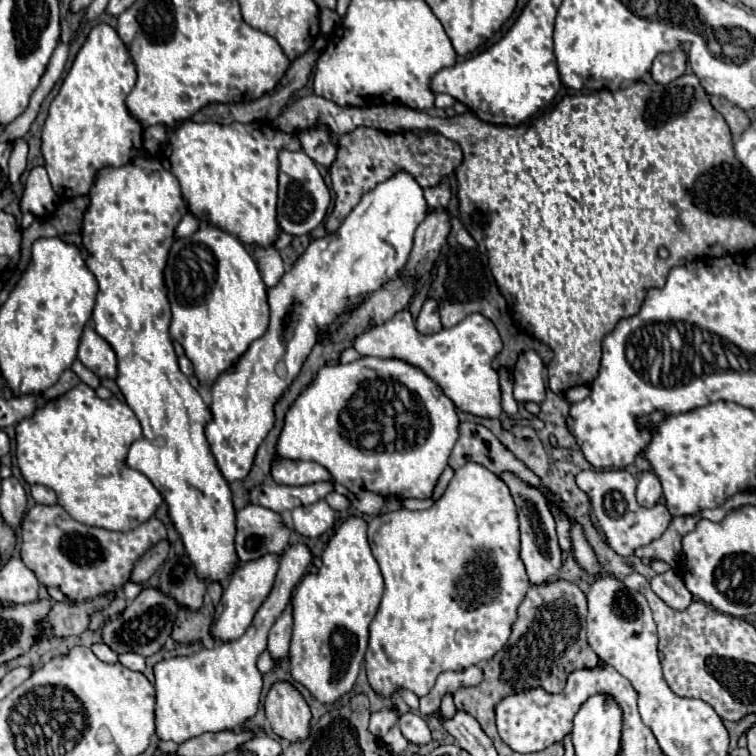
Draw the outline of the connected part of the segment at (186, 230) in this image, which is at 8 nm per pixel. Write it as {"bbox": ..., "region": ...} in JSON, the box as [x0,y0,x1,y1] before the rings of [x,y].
{"bbox":[175,212,203,238],"region":[[[187,212],[185,216],[183,216],[183,220],[179,222],[179,226],[177,226],[177,230],[175,230],[175,236],[177,238],[183,238],[183,236],[191,236],[197,228],[201,228],[203,226],[203,222],[195,216],[195,214],[191,214],[191,212]]]}

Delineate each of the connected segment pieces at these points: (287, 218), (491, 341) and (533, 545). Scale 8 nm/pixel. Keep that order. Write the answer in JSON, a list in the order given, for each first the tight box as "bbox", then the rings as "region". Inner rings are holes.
[{"bbox":[277,150,331,236],"region":[[[283,150],[279,154],[279,200],[277,200],[277,224],[291,236],[303,236],[315,230],[331,204],[331,194],[323,182],[315,162],[305,152]]]},{"bbox":[353,312,503,418],"region":[[[397,312],[391,320],[381,324],[381,328],[373,328],[357,336],[353,348],[363,356],[375,356],[383,360],[397,358],[419,368],[461,412],[469,412],[479,418],[497,418],[503,412],[497,372],[491,368],[491,362],[501,352],[503,344],[495,324],[481,314],[467,316],[453,328],[443,328],[437,334],[425,336],[417,332],[409,312]]]},{"bbox":[501,474,563,584],"region":[[[501,474],[501,478],[509,486],[511,496],[517,504],[519,524],[521,524],[521,560],[525,562],[529,582],[531,584],[545,584],[551,578],[555,578],[555,574],[563,566],[563,552],[557,542],[555,518],[547,506],[547,500],[543,498],[543,494],[537,488],[529,488],[523,480],[517,480],[517,476],[513,476],[513,474]]]}]

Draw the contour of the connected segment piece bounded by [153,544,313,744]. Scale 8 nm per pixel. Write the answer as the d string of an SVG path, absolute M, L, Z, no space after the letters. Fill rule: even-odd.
M293 544L285 550L273 590L241 638L217 644L215 648L203 648L191 656L161 660L153 666L157 690L155 732L159 740L173 740L181 744L205 732L239 728L245 720L255 716L263 688L261 672L257 670L257 658L267 648L269 628L285 610L285 604L291 600L293 588L303 578L311 558L313 556L305 544Z

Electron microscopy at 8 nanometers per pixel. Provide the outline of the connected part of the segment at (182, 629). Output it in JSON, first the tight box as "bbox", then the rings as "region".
{"bbox":[171,582,223,646],"region":[[[209,582],[203,606],[199,610],[181,608],[181,612],[177,614],[175,626],[173,626],[173,634],[171,634],[173,640],[177,640],[181,644],[197,642],[197,640],[201,640],[203,646],[213,644],[209,628],[211,628],[211,622],[213,622],[213,612],[215,612],[217,598],[221,594],[223,594],[221,582]]]}

